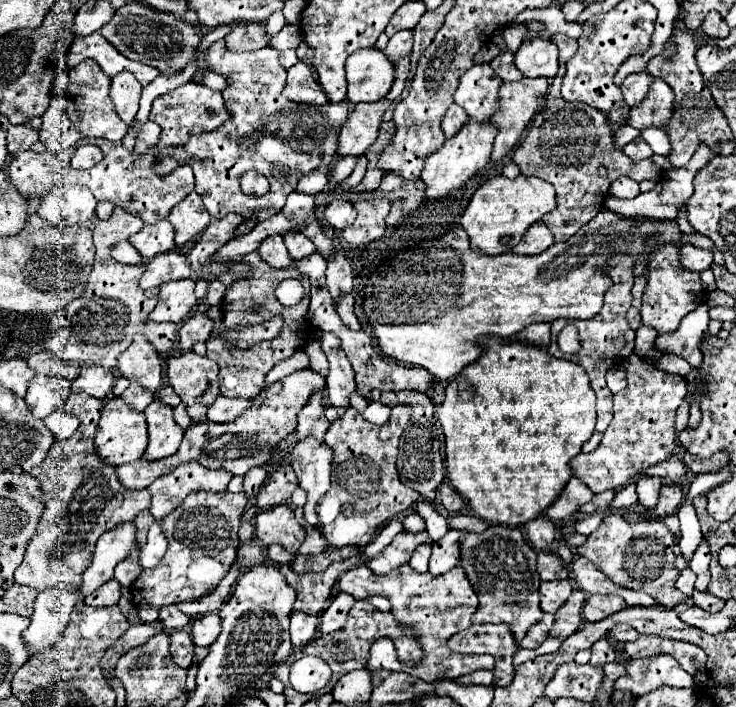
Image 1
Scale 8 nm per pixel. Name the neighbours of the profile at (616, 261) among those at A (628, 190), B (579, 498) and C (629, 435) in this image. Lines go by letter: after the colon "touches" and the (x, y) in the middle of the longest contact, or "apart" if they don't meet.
A: apart
B: apart
C: touches (604, 430)

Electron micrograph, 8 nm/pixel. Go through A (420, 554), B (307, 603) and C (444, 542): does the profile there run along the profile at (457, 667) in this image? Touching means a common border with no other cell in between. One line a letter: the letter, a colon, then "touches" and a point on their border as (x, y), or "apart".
A: touches (415, 569)
B: touches (343, 573)
C: touches (443, 573)

